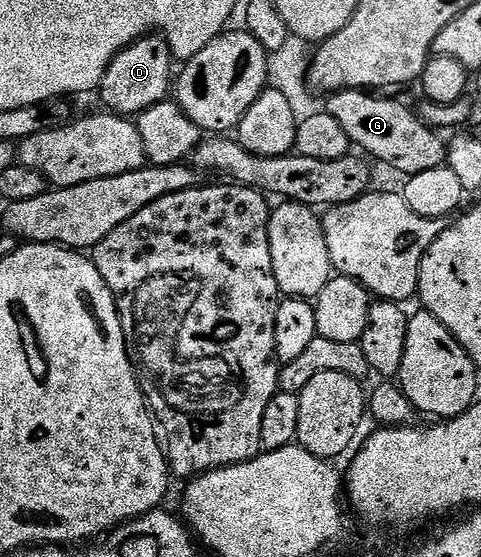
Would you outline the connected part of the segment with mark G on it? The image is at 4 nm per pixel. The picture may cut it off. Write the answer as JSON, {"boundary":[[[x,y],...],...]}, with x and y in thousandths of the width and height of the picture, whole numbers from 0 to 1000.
{"boundary":[[[703,162],[680,178],[678,201],[686,208],[694,208],[694,215],[703,215],[703,223],[711,223],[726,257],[738,268],[742,262],[744,268],[759,269],[759,273],[748,273],[763,278],[767,285],[784,284],[794,296],[825,305],[827,311],[840,312],[838,316],[854,316],[869,309],[894,309],[894,302],[925,296],[931,282],[931,264],[925,250],[915,250],[921,246],[900,228],[892,226],[867,199],[863,205],[852,192],[838,190],[836,185],[821,183],[815,176],[790,174],[798,172],[784,172],[780,167],[755,162]]]}

